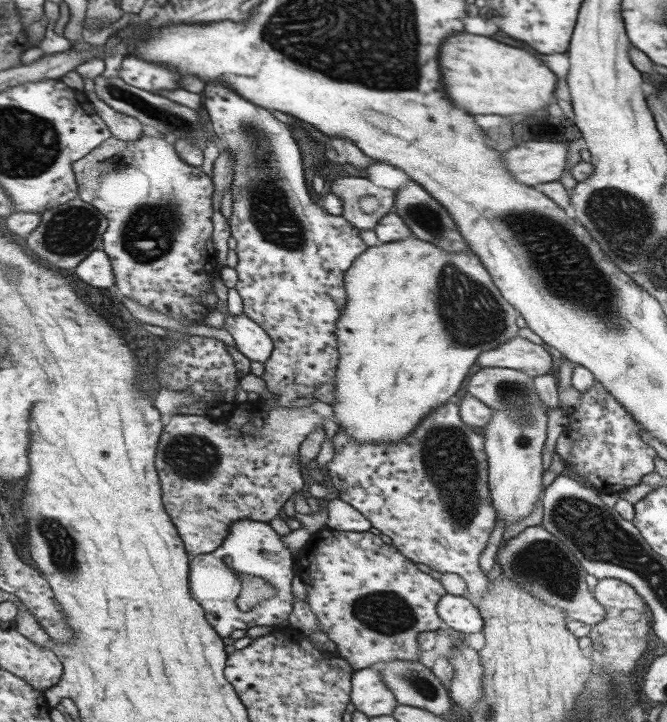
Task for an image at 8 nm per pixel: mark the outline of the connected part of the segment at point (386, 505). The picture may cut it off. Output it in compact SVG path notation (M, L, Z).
M447 402L445 405L439 406L438 410L434 409L434 414L430 414L430 418L426 418L426 422L422 422L422 426L418 425L418 430L414 429L412 433L404 437L400 442L395 443L367 443L358 442L354 437L351 437L344 429L339 429L336 436L333 438L333 445L335 448L335 455L332 461L328 463L323 470L327 483L329 483L334 490L338 491L339 497L352 504L357 508L369 521L374 528L377 528L392 539L393 545L401 551L403 555L406 555L409 559L412 559L415 563L426 564L430 568L441 572L454 572L466 581L468 586L468 592L471 599L477 602L480 597L484 597L484 593L488 591L488 578L480 566L478 566L478 558L482 554L482 550L488 546L488 540L490 540L490 534L494 530L494 522L496 522L496 511L492 504L490 494L488 494L488 463L489 458L485 450L486 438L480 436L474 432L474 428L467 425L462 420L461 414L458 414L458 406L454 402Z

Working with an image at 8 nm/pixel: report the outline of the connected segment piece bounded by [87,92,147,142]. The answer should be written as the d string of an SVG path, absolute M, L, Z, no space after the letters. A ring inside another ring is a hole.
M88 92L87 94L98 114L101 114L102 119L109 124L114 137L120 138L124 142L138 142L147 133L144 124L138 118L118 112L110 104L98 98L95 92Z

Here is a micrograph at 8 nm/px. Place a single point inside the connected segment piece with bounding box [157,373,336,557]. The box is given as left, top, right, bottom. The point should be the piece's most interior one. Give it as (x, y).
(213, 474)

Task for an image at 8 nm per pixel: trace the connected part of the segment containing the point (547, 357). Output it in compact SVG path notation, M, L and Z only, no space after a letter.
M515 336L498 348L482 352L478 357L481 368L511 368L521 370L530 376L540 376L550 372L552 356L544 346L532 343L530 340Z

